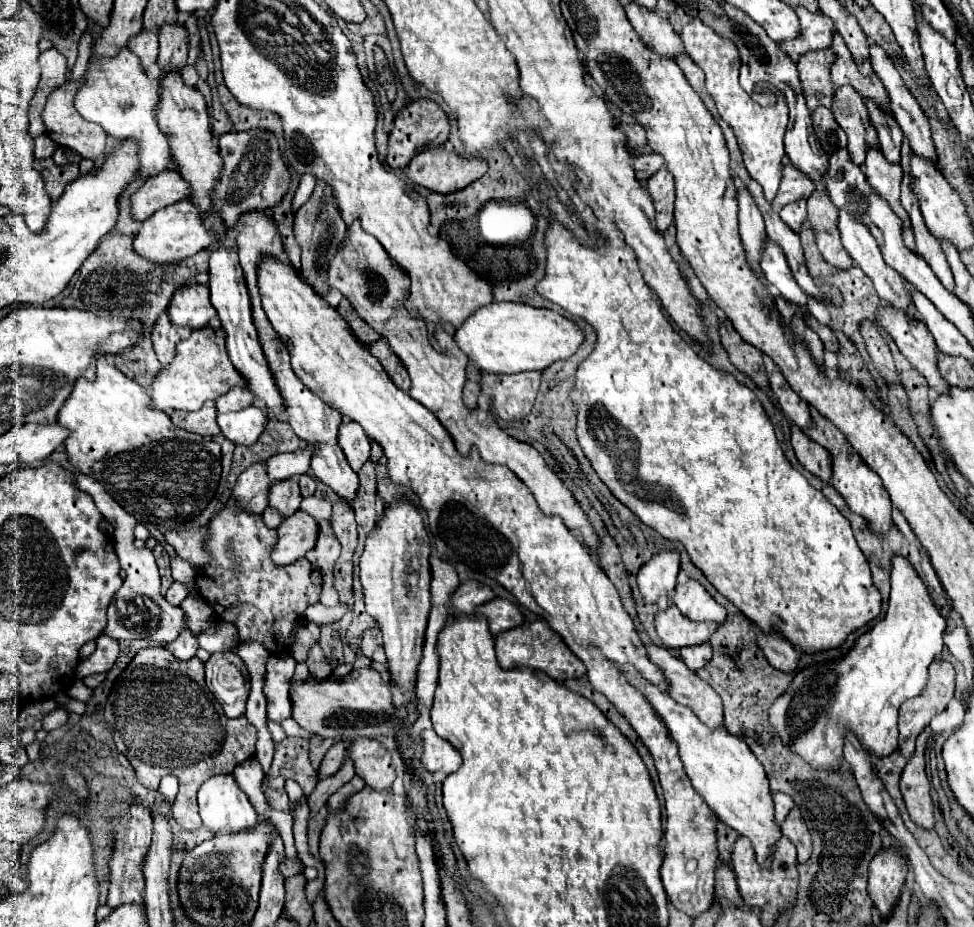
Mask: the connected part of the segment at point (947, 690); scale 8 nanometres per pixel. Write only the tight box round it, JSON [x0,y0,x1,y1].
[898,660,954,758]

